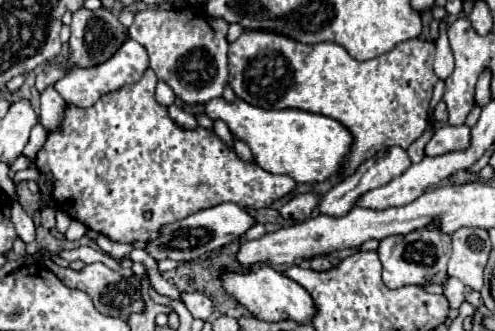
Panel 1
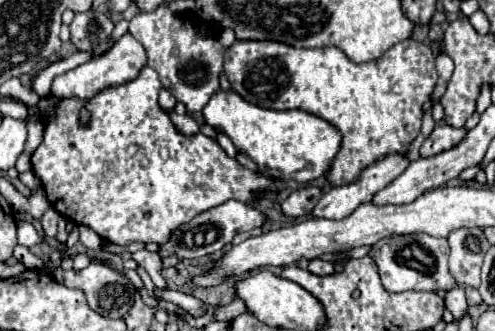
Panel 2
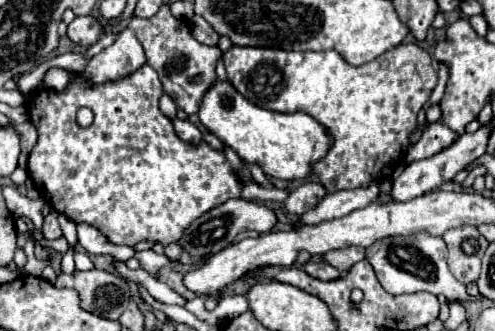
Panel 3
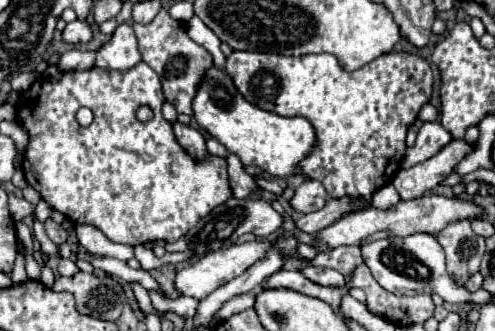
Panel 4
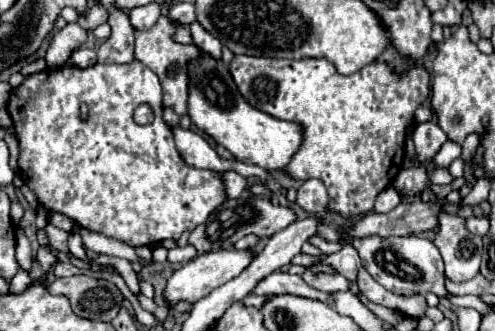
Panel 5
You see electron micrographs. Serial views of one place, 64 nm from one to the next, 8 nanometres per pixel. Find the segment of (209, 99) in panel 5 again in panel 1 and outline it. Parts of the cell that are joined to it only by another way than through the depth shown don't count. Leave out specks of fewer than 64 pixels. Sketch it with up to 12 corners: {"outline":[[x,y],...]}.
{"outline":[[224,98],[224,120],[254,160],[296,182],[342,172],[352,134],[304,110]]}

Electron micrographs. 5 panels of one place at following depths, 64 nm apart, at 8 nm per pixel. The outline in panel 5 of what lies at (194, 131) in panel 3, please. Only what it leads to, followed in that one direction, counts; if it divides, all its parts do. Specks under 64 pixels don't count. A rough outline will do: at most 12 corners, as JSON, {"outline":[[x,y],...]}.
{"outline":[[174,126],[178,152],[194,168],[266,178],[260,166],[218,158],[194,130]]}

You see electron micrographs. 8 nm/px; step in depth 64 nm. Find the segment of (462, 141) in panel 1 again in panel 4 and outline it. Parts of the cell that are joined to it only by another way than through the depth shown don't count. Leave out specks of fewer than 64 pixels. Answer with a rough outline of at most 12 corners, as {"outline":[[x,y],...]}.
{"outline":[[426,122],[402,168],[432,158],[452,134],[440,122]]}

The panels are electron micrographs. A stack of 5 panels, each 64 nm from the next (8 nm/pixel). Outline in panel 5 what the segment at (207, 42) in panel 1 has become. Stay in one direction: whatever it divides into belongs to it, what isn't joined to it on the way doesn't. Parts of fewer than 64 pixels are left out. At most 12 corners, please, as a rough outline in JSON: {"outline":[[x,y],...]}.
{"outline":[[168,16],[136,30],[136,60],[160,78],[164,106],[188,112],[188,62],[196,44],[176,44]]}

